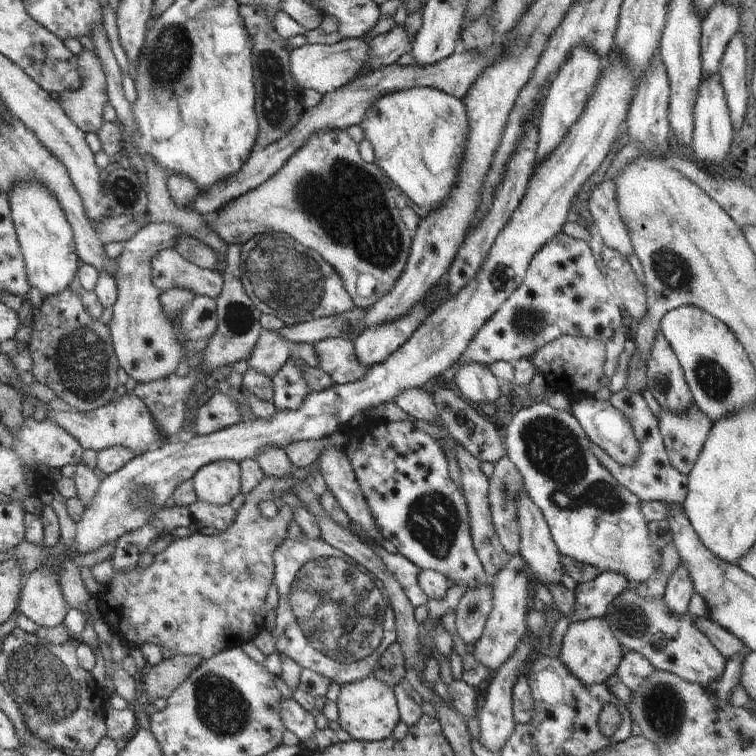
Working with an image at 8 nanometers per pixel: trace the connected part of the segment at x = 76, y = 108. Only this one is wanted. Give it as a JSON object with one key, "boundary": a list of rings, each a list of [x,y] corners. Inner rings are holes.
{"boundary":[[[83,48],[78,58],[78,74],[80,74],[81,86],[79,90],[66,90],[60,93],[59,106],[62,111],[74,122],[74,125],[82,130],[82,133],[98,133],[105,120],[102,117],[104,104],[108,102],[106,94],[107,82],[95,52]]]}

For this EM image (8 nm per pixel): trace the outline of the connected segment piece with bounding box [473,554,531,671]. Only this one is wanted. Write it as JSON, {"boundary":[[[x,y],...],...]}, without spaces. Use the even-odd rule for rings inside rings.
{"boundary":[[[520,554],[509,556],[509,562],[492,576],[492,611],[488,616],[482,637],[474,644],[474,658],[489,670],[503,666],[517,650],[522,639],[528,634],[528,604],[531,601],[528,590],[526,562]]]}

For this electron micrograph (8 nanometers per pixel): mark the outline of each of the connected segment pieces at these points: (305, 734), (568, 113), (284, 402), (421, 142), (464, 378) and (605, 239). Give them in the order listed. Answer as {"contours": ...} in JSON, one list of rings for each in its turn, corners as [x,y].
{"contours":[[[[282,697],[280,717],[282,722],[284,722],[285,729],[293,732],[300,740],[300,743],[303,743],[304,739],[305,742],[310,740],[309,738],[312,738],[318,729],[314,716],[306,712],[304,708],[301,708],[293,698]]],[[[580,44],[574,50],[570,50],[570,58],[566,58],[566,62],[560,66],[556,78],[550,83],[548,91],[545,93],[541,101],[540,119],[538,126],[538,145],[536,148],[536,167],[540,166],[540,162],[548,156],[552,156],[552,152],[556,150],[556,146],[560,142],[564,142],[566,132],[576,124],[576,120],[580,118],[586,102],[590,100],[590,96],[594,94],[594,88],[598,84],[601,74],[603,61],[598,58],[598,54],[594,54],[594,50],[590,50],[588,46]]],[[[289,358],[271,377],[274,382],[273,404],[277,410],[298,410],[302,406],[302,400],[310,394],[311,390],[302,374],[302,366],[305,366],[302,360]]],[[[431,87],[400,90],[378,98],[359,126],[372,144],[375,164],[413,207],[429,213],[448,198],[470,134],[463,100]]],[[[478,362],[460,364],[454,370],[454,382],[463,396],[479,406],[487,402],[496,403],[501,397],[498,379],[488,366]]],[[[595,178],[593,189],[588,202],[588,210],[592,215],[594,227],[598,229],[602,237],[602,243],[622,256],[634,255],[630,232],[618,212],[616,184]]]]}

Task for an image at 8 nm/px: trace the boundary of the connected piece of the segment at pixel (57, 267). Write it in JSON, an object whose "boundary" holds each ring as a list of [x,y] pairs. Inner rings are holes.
{"boundary":[[[28,180],[12,186],[7,196],[11,218],[26,268],[28,286],[38,289],[42,298],[52,298],[64,292],[77,274],[79,257],[74,246],[70,224],[54,198],[54,194],[40,182]]]}

